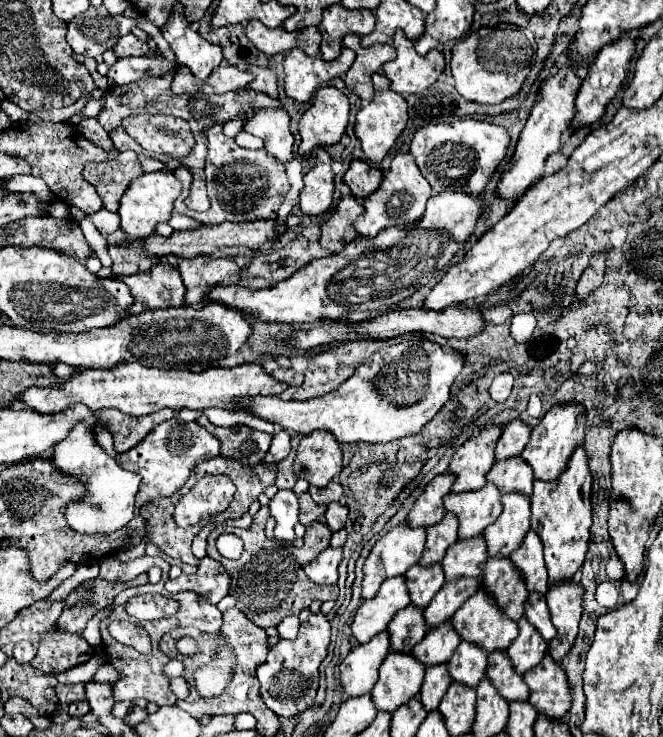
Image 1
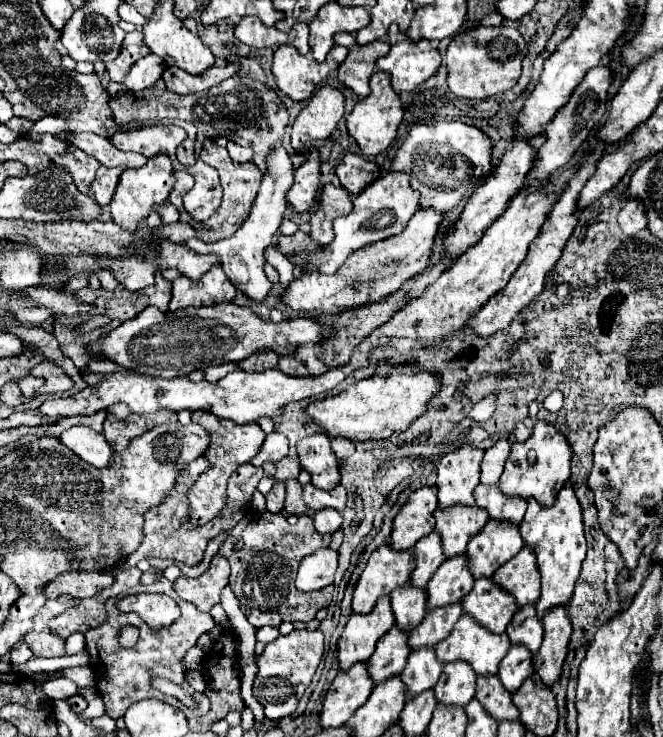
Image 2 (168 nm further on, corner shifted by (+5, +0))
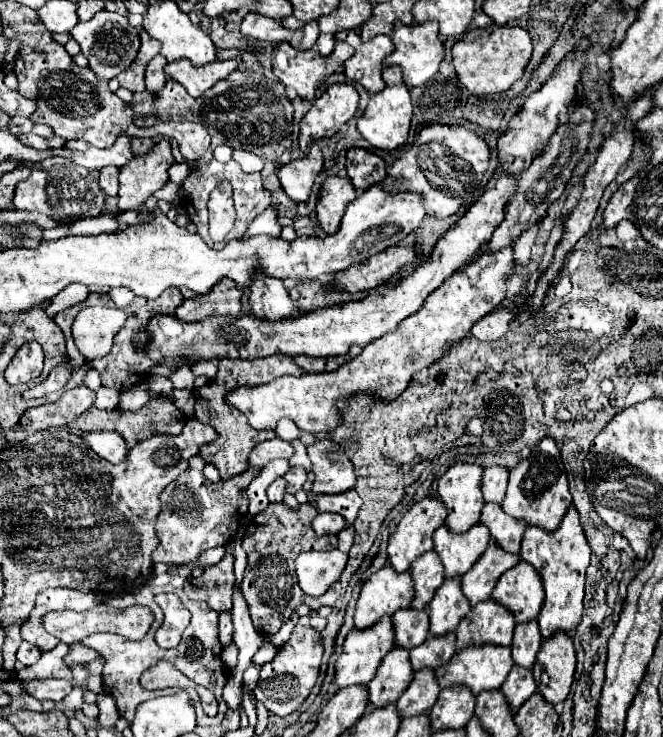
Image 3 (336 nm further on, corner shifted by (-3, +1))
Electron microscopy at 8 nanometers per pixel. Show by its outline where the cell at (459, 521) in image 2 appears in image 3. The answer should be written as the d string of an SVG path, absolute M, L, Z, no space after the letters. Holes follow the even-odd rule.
M478 523L466 535L454 535L442 525L434 533L434 553L444 565L444 577L462 577L482 557L490 543L490 533Z

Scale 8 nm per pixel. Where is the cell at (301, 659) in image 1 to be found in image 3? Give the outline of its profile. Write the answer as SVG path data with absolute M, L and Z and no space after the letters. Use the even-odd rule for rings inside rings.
M308 617L298 619L288 643L280 649L280 653L270 663L262 665L258 683L254 687L256 699L262 701L270 713L280 715L280 717L294 713L306 701L306 697L310 695L310 691L318 679L324 647L322 647L320 633L316 633L308 621L310 621Z

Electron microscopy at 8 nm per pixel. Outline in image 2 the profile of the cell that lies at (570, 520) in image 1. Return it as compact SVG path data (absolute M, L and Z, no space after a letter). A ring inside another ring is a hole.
M572 482L564 484L564 488L558 492L552 506L542 506L536 500L528 500L526 516L520 524L520 534L526 546L534 552L538 560L538 570L542 576L542 594L536 602L536 614L538 618L544 616L548 608L568 604L574 592L574 584L580 576L580 566L586 556L586 538L584 538L584 526L582 526L582 506L576 498Z

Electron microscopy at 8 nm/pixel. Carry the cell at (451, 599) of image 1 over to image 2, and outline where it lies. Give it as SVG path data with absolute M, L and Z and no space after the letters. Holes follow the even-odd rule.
M462 602L440 606L434 610L428 610L422 622L410 630L408 644L410 648L420 646L434 646L438 640L446 638L450 634L450 628L456 624L456 620L462 616Z

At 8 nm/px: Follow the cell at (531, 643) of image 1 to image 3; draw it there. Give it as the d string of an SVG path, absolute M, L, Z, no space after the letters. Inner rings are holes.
M512 667L506 681L502 683L500 691L504 693L512 713L516 713L524 701L528 701L536 693L536 683L530 669L524 667Z

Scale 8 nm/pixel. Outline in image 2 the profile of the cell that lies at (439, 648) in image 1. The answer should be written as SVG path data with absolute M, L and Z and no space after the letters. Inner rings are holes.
M416 648L410 652L406 668L402 670L402 680L408 688L408 692L422 692L428 688L434 688L442 674L442 662L436 656L434 648Z

